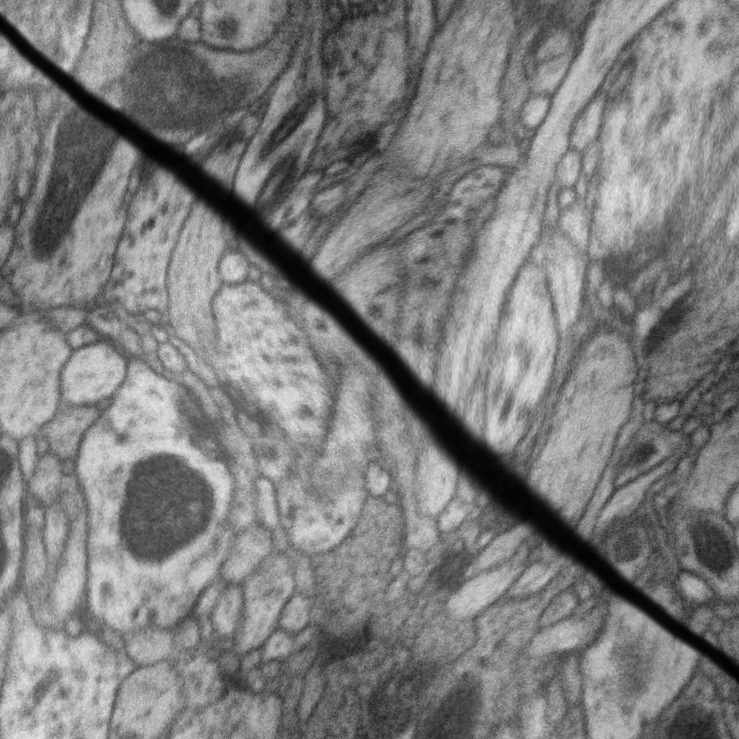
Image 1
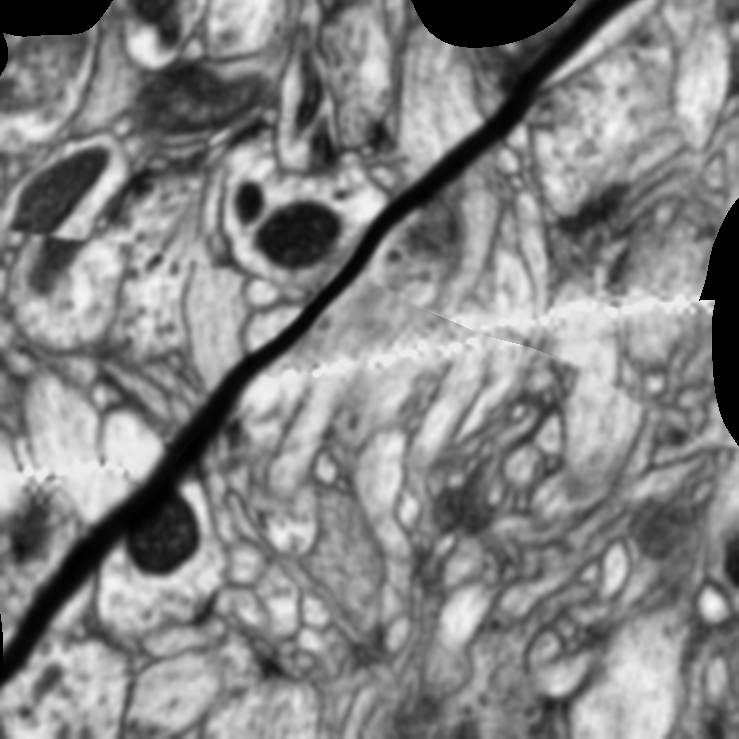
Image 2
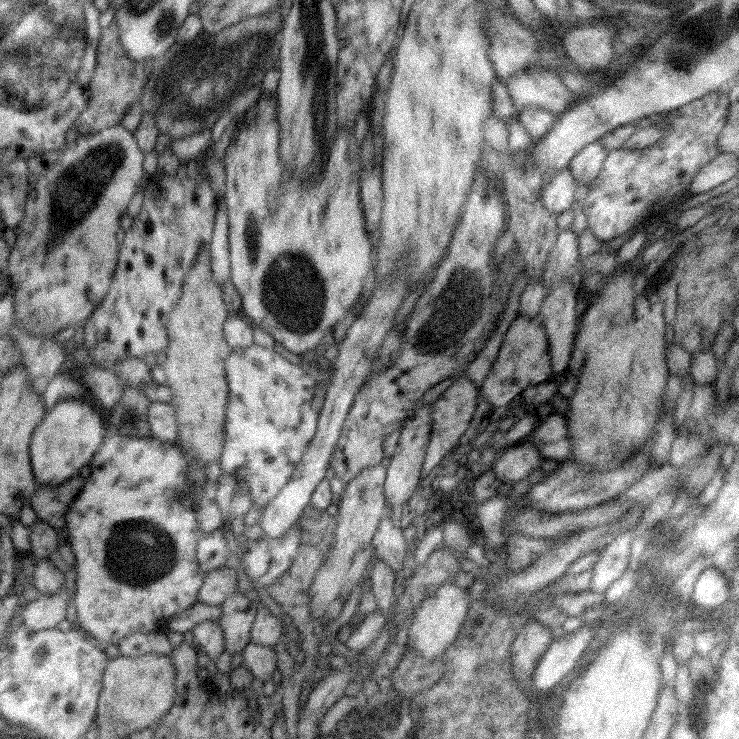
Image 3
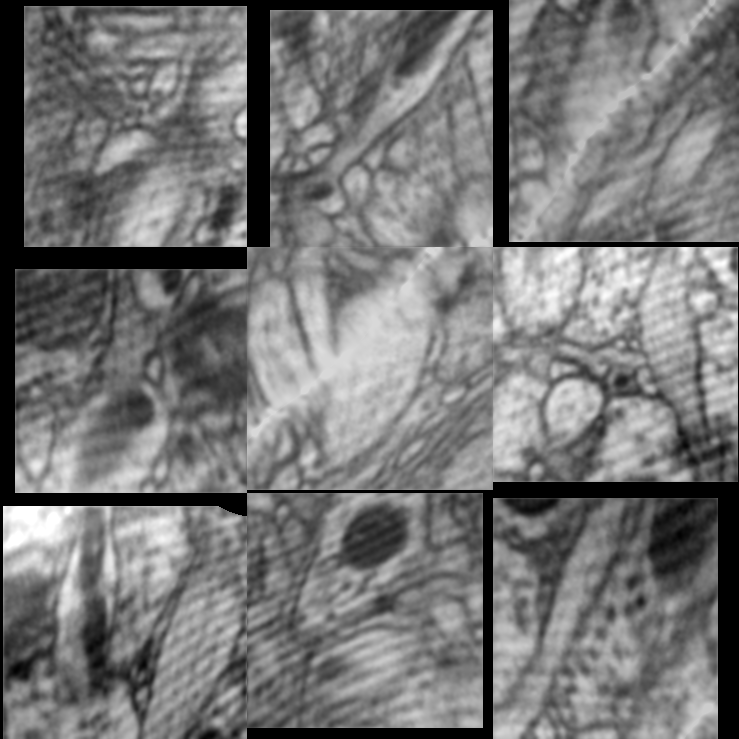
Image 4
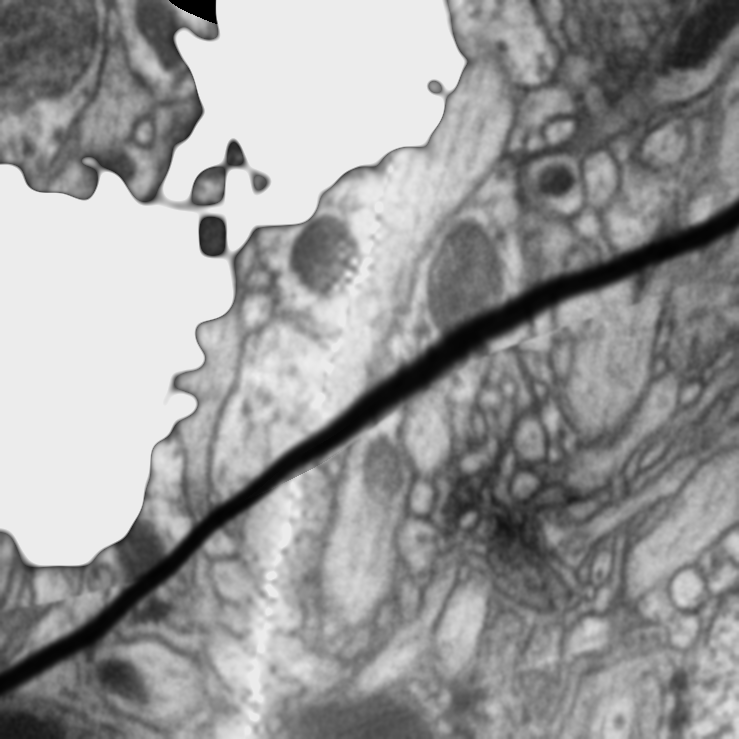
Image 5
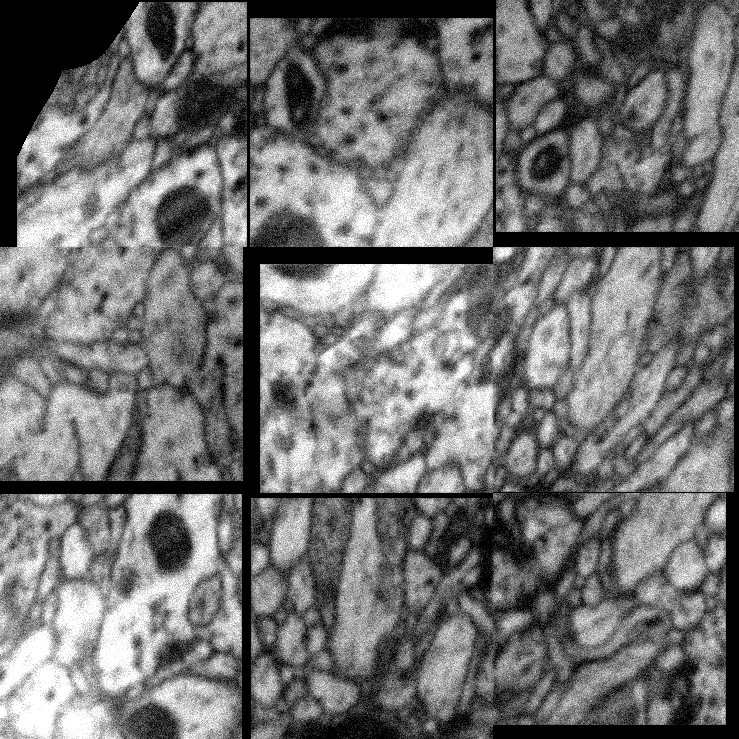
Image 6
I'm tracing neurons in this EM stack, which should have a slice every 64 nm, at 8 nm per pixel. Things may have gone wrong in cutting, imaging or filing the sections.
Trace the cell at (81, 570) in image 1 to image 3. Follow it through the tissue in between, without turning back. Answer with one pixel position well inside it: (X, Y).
(41, 615)

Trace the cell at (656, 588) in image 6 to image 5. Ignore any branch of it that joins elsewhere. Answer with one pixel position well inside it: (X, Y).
(656, 608)

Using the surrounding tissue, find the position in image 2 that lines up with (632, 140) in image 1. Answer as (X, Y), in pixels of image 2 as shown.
(563, 156)

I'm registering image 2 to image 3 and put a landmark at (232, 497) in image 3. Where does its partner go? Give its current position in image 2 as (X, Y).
(230, 463)

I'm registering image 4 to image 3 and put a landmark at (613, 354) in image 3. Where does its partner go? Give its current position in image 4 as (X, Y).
(362, 370)

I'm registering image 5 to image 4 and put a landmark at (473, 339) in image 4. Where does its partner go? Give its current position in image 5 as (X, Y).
(703, 314)

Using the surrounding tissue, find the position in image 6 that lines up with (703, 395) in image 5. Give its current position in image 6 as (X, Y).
(687, 378)

